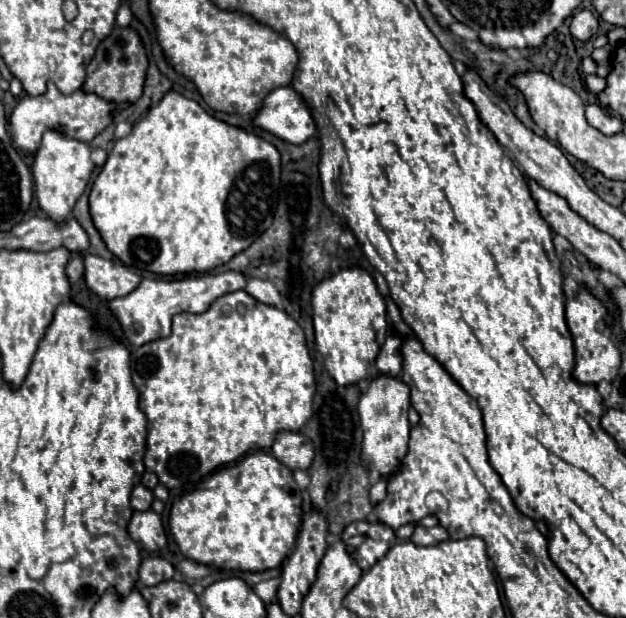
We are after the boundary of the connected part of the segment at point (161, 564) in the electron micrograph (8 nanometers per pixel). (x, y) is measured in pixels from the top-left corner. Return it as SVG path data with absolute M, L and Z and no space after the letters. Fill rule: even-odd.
M146 558L140 566L140 582L144 586L156 586L160 582L172 580L174 566L164 558Z

